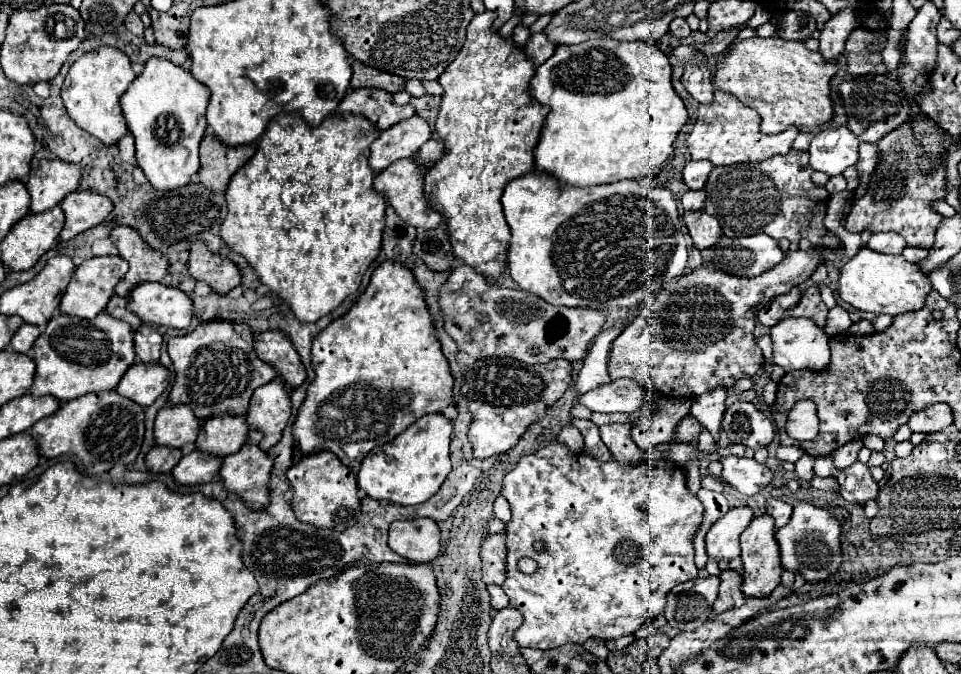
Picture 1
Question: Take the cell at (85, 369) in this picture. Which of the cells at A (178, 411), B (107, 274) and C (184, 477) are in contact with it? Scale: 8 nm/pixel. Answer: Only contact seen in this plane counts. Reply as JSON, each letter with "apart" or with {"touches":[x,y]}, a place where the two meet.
{"A":"apart","B":{"touches":[81,318]},"C":"apart"}

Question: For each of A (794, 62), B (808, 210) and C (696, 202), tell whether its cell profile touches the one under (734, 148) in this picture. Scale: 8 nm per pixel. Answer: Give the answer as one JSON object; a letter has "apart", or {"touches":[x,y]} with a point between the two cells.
{"A":{"touches":[757,114]},"B":{"touches":[754,162]},"C":"apart"}

